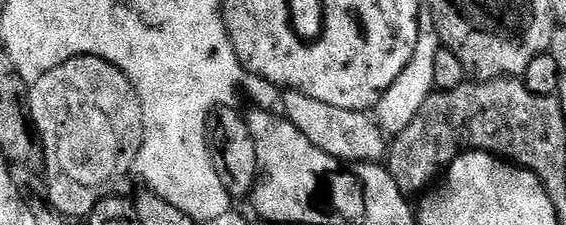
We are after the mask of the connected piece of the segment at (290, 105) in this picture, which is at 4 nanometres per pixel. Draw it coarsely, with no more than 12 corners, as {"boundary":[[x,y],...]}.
{"boundary":[[295,89],[284,115],[320,151],[378,163],[388,137],[373,116]]}

